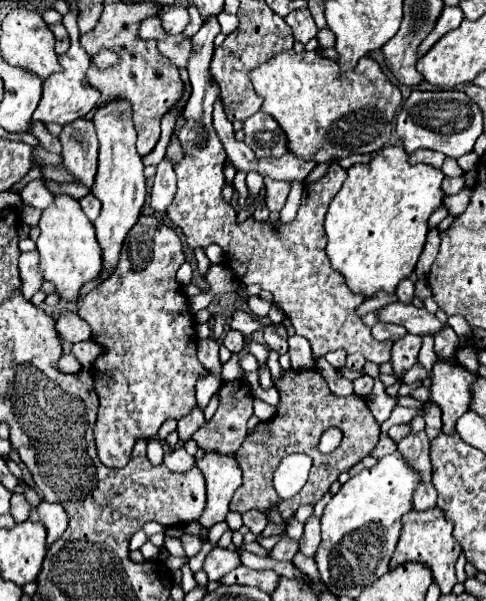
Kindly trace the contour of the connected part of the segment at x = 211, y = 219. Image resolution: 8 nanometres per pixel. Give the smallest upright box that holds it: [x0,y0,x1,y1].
[168,16,392,364]

